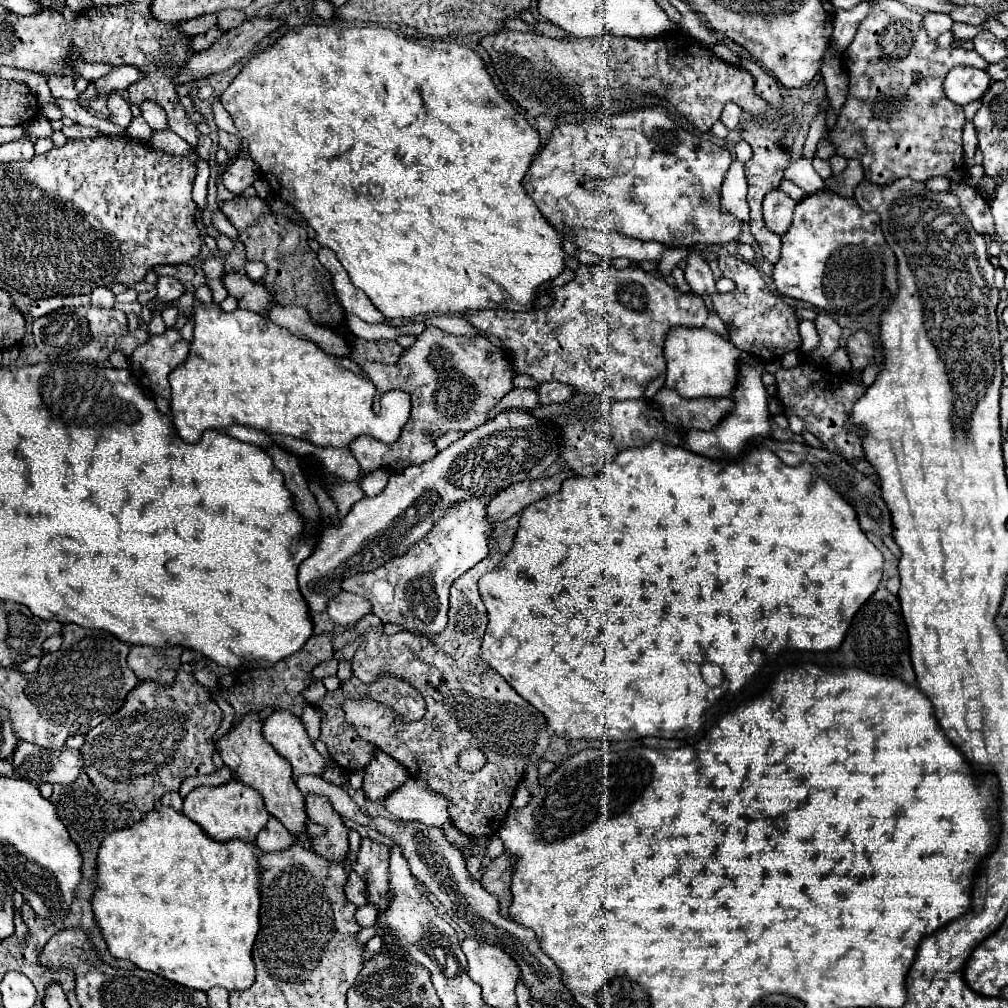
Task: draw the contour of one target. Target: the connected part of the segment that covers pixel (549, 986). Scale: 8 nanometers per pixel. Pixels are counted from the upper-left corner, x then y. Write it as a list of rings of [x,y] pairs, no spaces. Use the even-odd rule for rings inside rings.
[[[301,775],[301,777],[297,777],[297,787],[307,795],[307,793],[315,793],[315,795],[325,795],[325,797],[329,797],[329,801],[331,801],[331,805],[333,805],[333,809],[341,815],[341,817],[345,817],[345,819],[351,819],[355,823],[358,823],[363,826],[369,826],[372,829],[379,829],[379,831],[383,831],[385,835],[389,835],[399,847],[401,847],[401,851],[403,851],[403,855],[405,855],[405,859],[409,861],[409,867],[411,867],[411,873],[429,889],[429,893],[431,895],[435,895],[443,905],[445,905],[445,909],[447,909],[447,913],[451,915],[451,919],[465,931],[465,935],[467,937],[473,937],[473,939],[477,939],[479,943],[489,943],[489,945],[493,945],[493,947],[501,947],[507,955],[511,955],[511,959],[517,963],[517,967],[521,969],[521,977],[525,979],[525,983],[531,987],[531,997],[533,999],[537,999],[539,1003],[547,1003],[547,1005],[551,1005],[551,999],[555,997],[555,993],[561,993],[565,999],[569,999],[571,1003],[573,1003],[573,999],[571,999],[571,995],[569,993],[565,993],[565,987],[563,987],[563,983],[561,983],[561,975],[559,975],[559,969],[555,967],[555,963],[539,949],[539,943],[537,943],[537,939],[535,939],[535,935],[533,935],[533,931],[531,929],[525,929],[525,927],[521,927],[521,925],[517,925],[515,921],[511,921],[511,919],[503,919],[501,915],[499,915],[499,903],[497,903],[497,897],[495,895],[491,895],[491,893],[487,893],[485,889],[483,889],[483,885],[477,881],[477,879],[473,879],[471,875],[469,875],[469,871],[467,871],[467,867],[465,867],[465,859],[463,859],[463,855],[461,855],[461,851],[453,845],[453,843],[449,843],[447,841],[447,837],[445,837],[445,833],[443,833],[443,829],[439,829],[439,827],[429,827],[429,825],[423,825],[423,823],[403,823],[403,821],[391,821],[387,818],[371,818],[365,817],[364,814],[359,811],[359,807],[351,801],[351,797],[341,789],[341,787],[337,787],[337,785],[331,785],[331,783],[327,783],[323,777],[317,777],[317,775]]]

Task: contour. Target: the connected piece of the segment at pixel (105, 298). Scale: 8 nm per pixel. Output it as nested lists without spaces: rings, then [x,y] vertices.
[[[97,287],[97,289],[93,289],[93,293],[91,293],[91,303],[97,305],[97,307],[111,309],[111,307],[115,307],[115,295],[113,295],[111,289],[107,289],[107,287]]]

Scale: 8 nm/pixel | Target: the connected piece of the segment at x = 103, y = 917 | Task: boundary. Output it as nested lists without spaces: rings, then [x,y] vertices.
[[[157,807],[155,811],[147,813],[141,821],[133,823],[131,827],[113,831],[107,835],[101,843],[99,855],[97,855],[97,871],[99,871],[99,885],[93,893],[93,913],[97,919],[97,925],[101,927],[105,941],[109,945],[109,951],[117,959],[133,961],[137,967],[151,971],[155,975],[161,975],[165,979],[171,979],[179,985],[209,991],[211,987],[219,985],[229,991],[233,989],[249,989],[255,979],[255,965],[253,965],[253,943],[257,939],[259,931],[259,909],[261,909],[261,879],[257,879],[257,859],[259,859],[259,847],[255,843],[241,843],[233,839],[233,843],[213,843],[201,827],[197,827],[191,819],[185,819],[183,813],[175,811],[173,807]]]

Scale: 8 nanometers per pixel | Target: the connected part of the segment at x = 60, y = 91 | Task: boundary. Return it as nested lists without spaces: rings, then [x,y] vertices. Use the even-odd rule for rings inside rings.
[[[51,75],[47,83],[49,83],[51,93],[53,93],[55,97],[65,97],[65,99],[71,99],[71,101],[75,101],[75,99],[79,97],[79,93],[77,93],[75,87],[73,87],[73,79],[71,79],[71,77]]]

